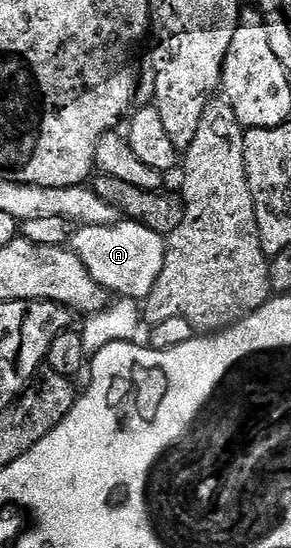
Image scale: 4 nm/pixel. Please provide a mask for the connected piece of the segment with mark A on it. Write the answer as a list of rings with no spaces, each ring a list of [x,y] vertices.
[[[119,221],[109,227],[88,227],[85,225],[73,232],[72,250],[88,269],[90,276],[105,287],[107,292],[118,297],[144,301],[158,284],[164,269],[167,240],[158,232],[139,223]]]

